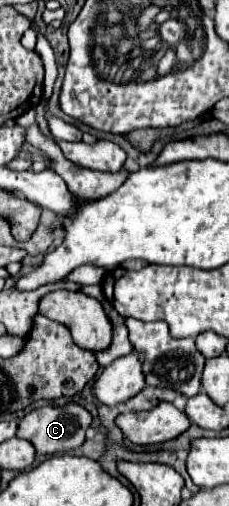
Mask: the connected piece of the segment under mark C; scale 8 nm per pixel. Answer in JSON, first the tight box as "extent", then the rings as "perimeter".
{"extent":[17,403,91,455],"perimeter":[[[67,403],[63,407],[39,407],[31,413],[27,413],[17,429],[17,437],[27,439],[33,443],[33,447],[37,449],[37,453],[45,453],[45,455],[53,455],[53,453],[65,453],[71,449],[77,449],[83,441],[85,441],[85,431],[91,425],[91,415],[87,409],[83,409],[77,403]]]}

